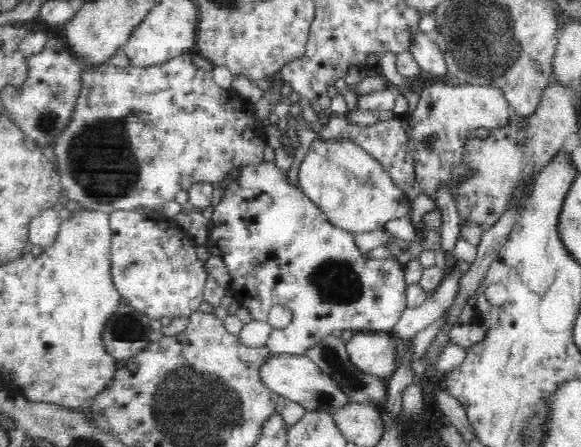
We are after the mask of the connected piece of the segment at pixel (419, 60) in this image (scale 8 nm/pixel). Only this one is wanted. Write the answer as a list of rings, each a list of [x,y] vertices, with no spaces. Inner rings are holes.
[[[418,30],[416,34],[413,34],[413,46],[410,52],[420,69],[428,72],[428,76],[432,76],[432,80],[449,77],[444,55],[433,37]]]

